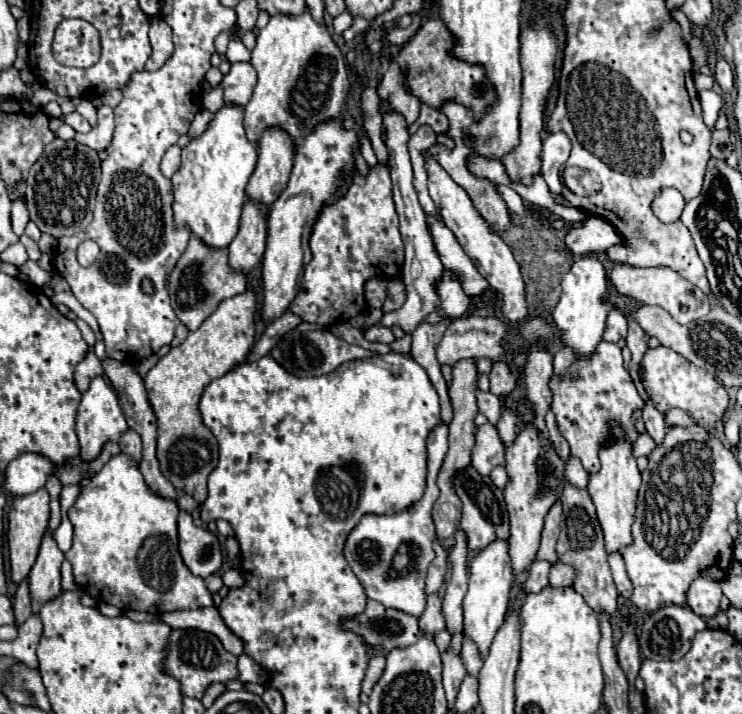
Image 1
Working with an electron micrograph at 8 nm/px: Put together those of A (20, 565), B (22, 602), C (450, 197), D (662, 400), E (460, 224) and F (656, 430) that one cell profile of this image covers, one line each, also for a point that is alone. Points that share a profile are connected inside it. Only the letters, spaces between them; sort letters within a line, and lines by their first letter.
A
B
C E
D
F

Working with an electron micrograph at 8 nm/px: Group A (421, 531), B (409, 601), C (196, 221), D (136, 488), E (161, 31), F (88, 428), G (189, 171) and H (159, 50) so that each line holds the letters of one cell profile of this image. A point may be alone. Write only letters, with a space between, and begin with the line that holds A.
A B
C G
D
E H
F

